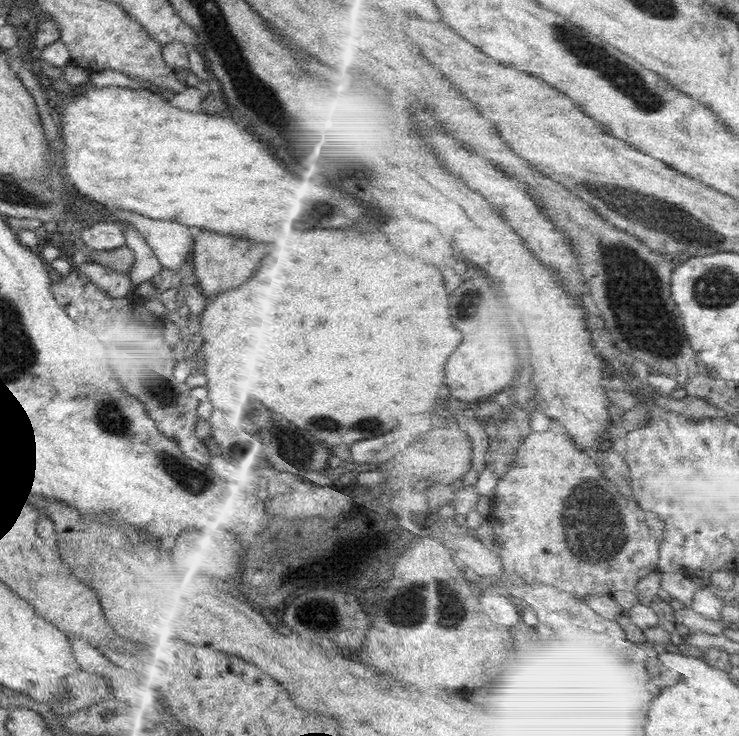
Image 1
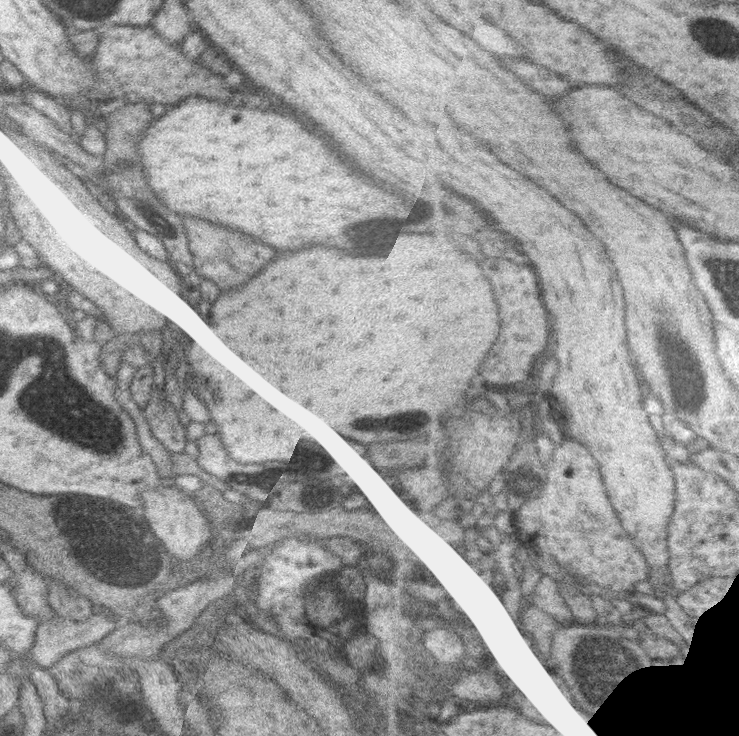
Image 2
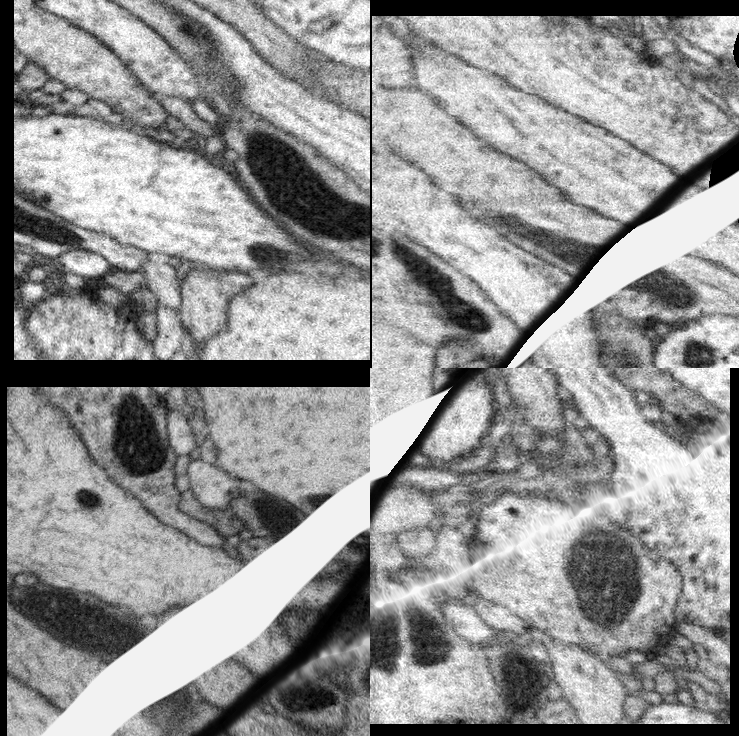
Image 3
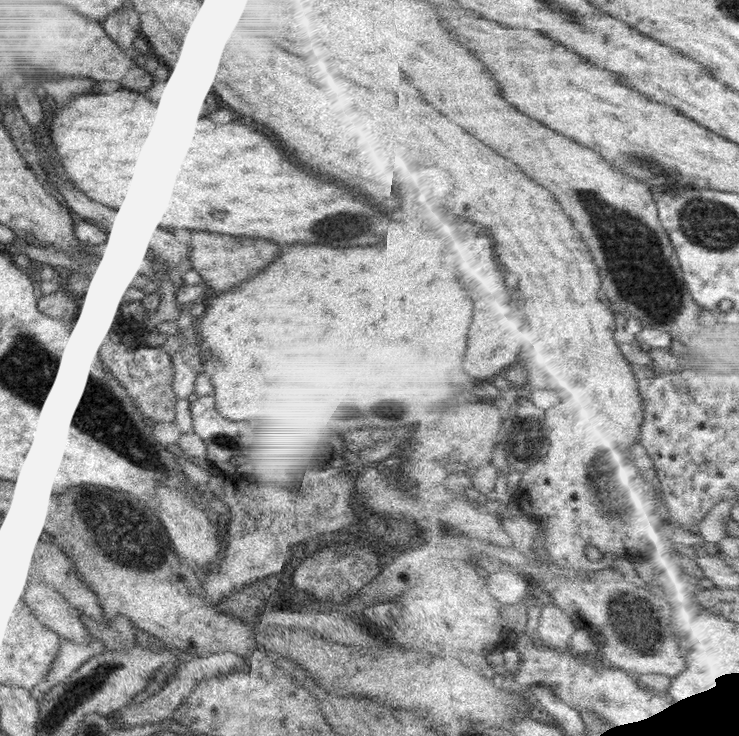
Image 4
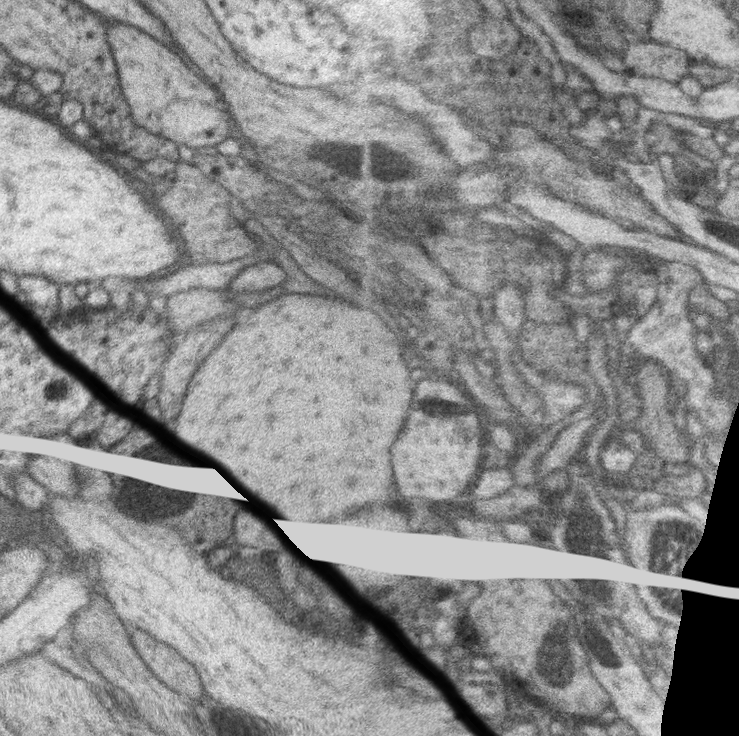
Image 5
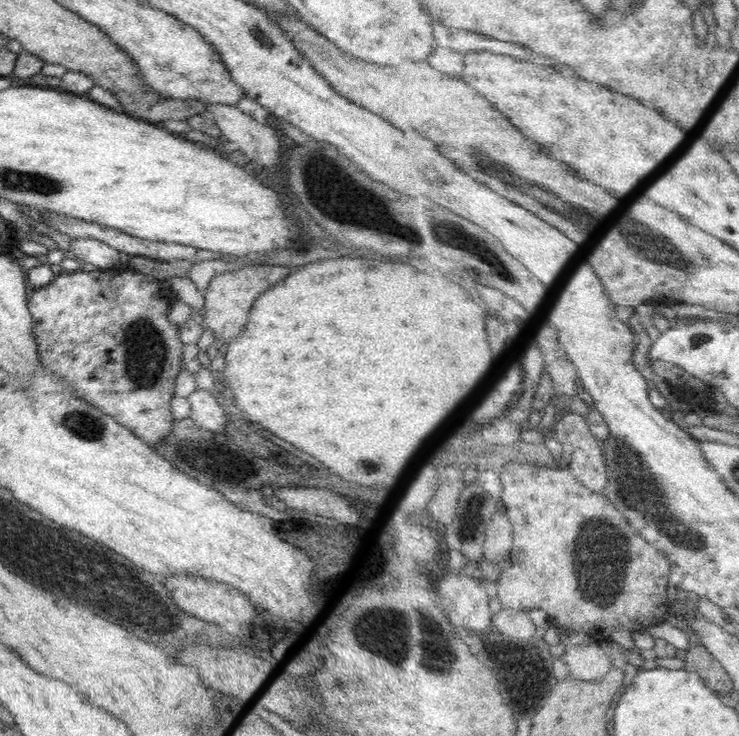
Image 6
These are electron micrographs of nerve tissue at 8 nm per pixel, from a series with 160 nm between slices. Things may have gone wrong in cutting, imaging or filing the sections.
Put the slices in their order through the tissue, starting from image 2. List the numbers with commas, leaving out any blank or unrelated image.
2, 4, 1, 3, 6, 5

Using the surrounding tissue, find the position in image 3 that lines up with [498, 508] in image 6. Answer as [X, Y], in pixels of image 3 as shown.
[474, 535]

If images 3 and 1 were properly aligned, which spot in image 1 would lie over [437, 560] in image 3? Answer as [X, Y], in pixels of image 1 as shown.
[460, 507]

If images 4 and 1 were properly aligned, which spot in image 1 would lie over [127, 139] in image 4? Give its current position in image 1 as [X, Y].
[170, 142]

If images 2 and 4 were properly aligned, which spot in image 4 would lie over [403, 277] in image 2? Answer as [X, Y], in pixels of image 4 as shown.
[378, 293]

